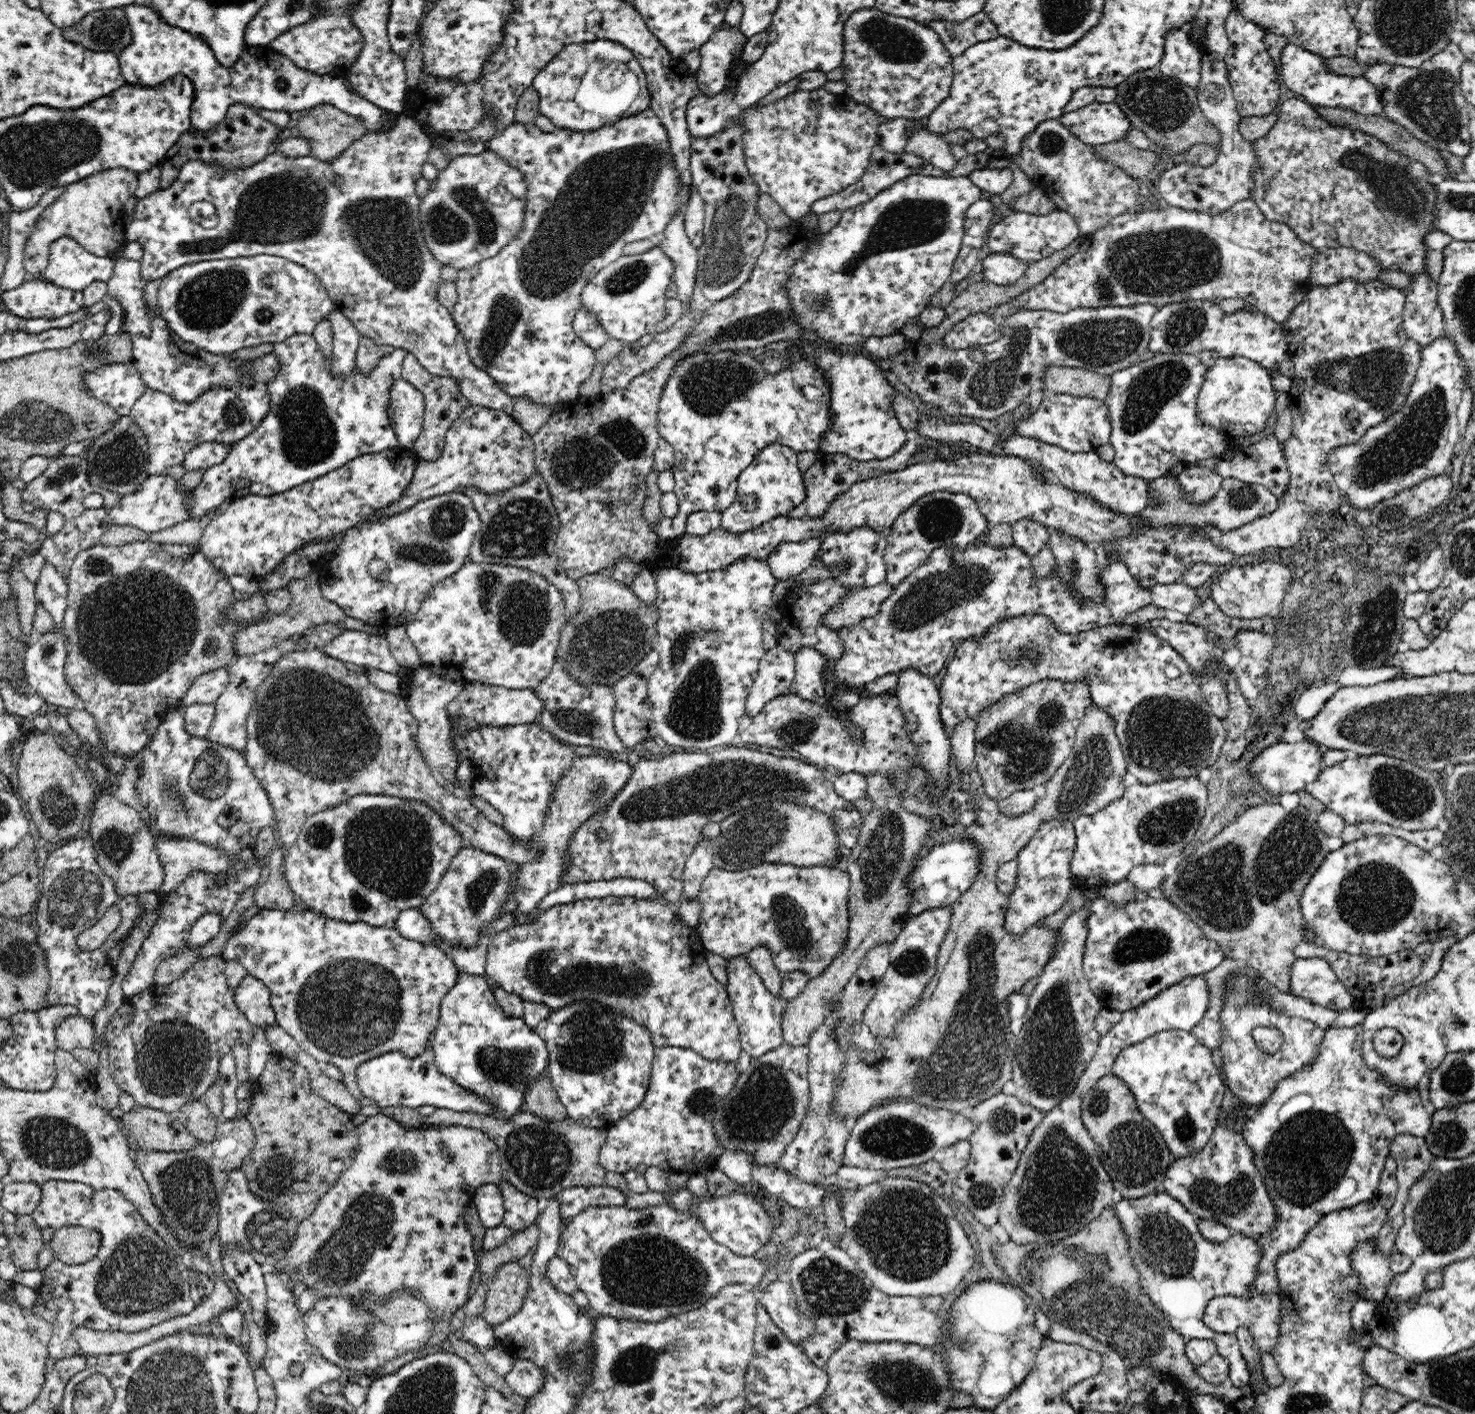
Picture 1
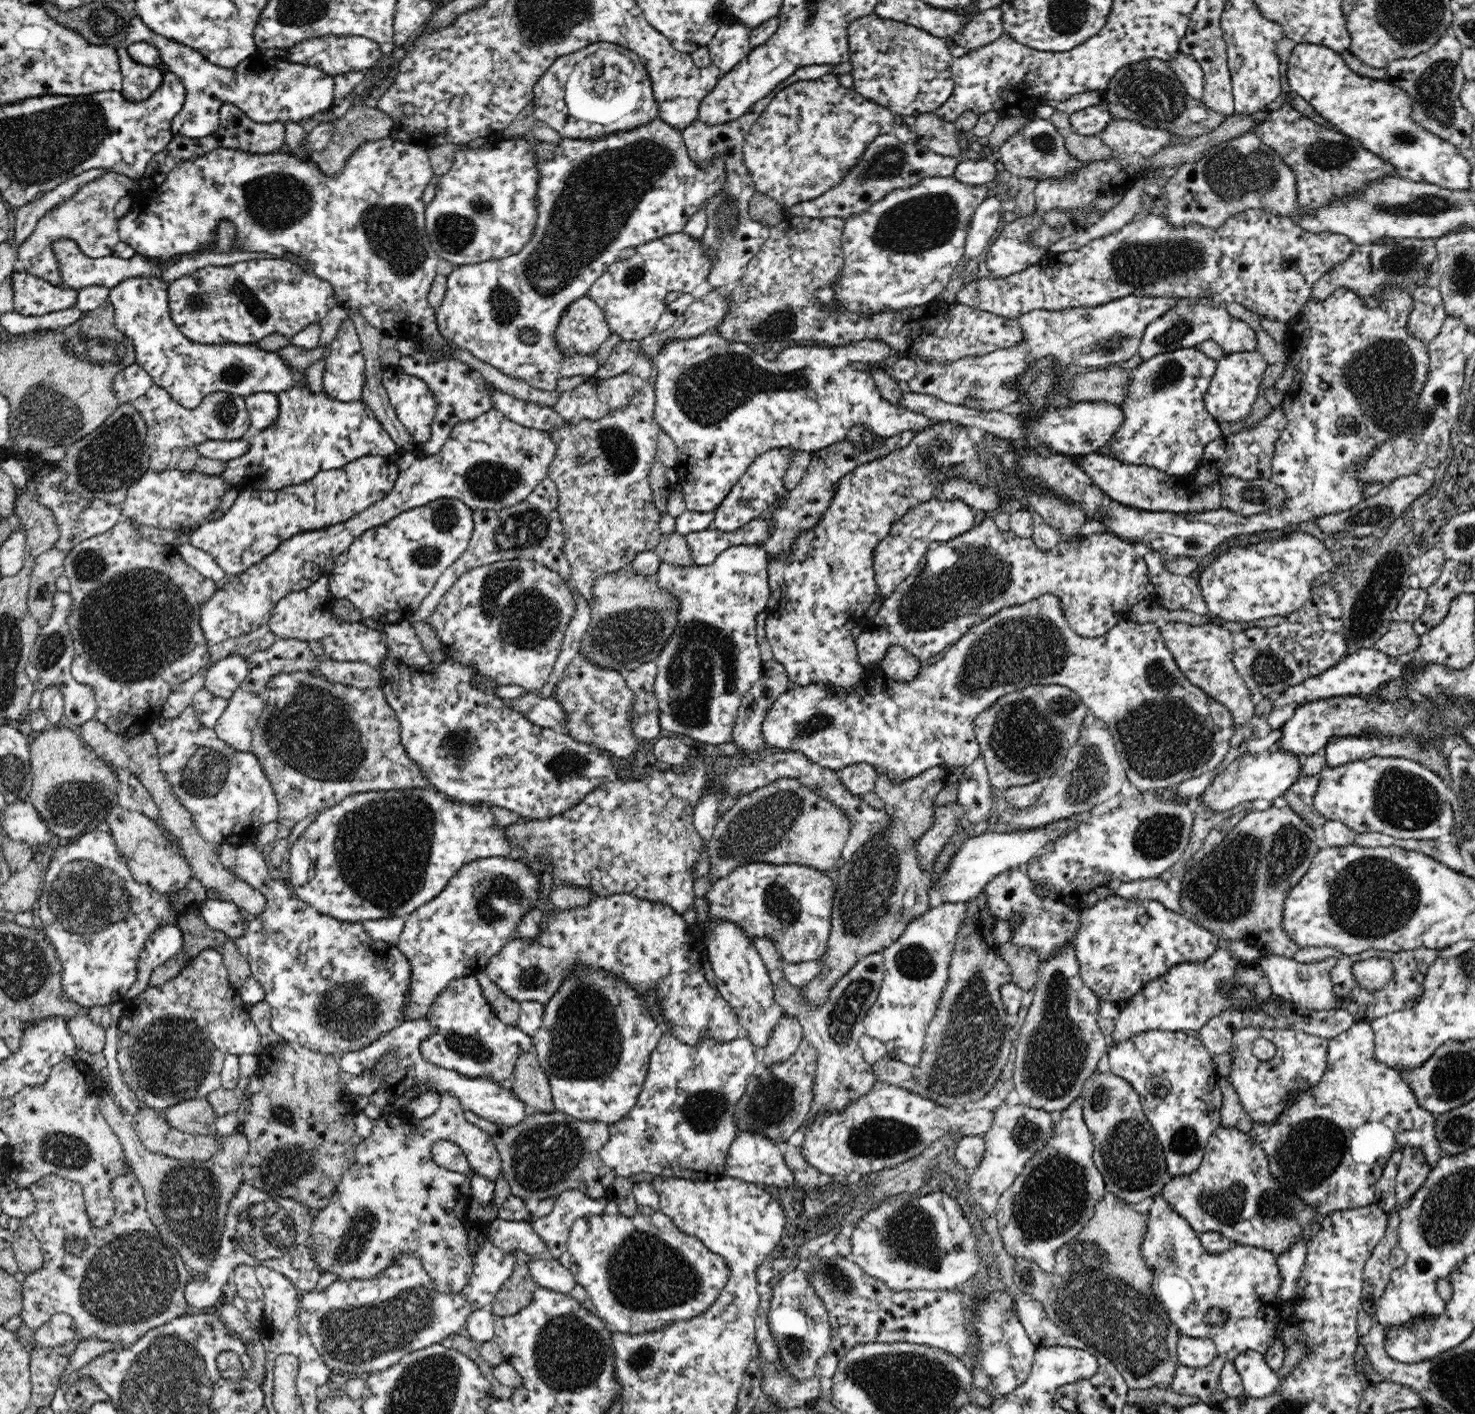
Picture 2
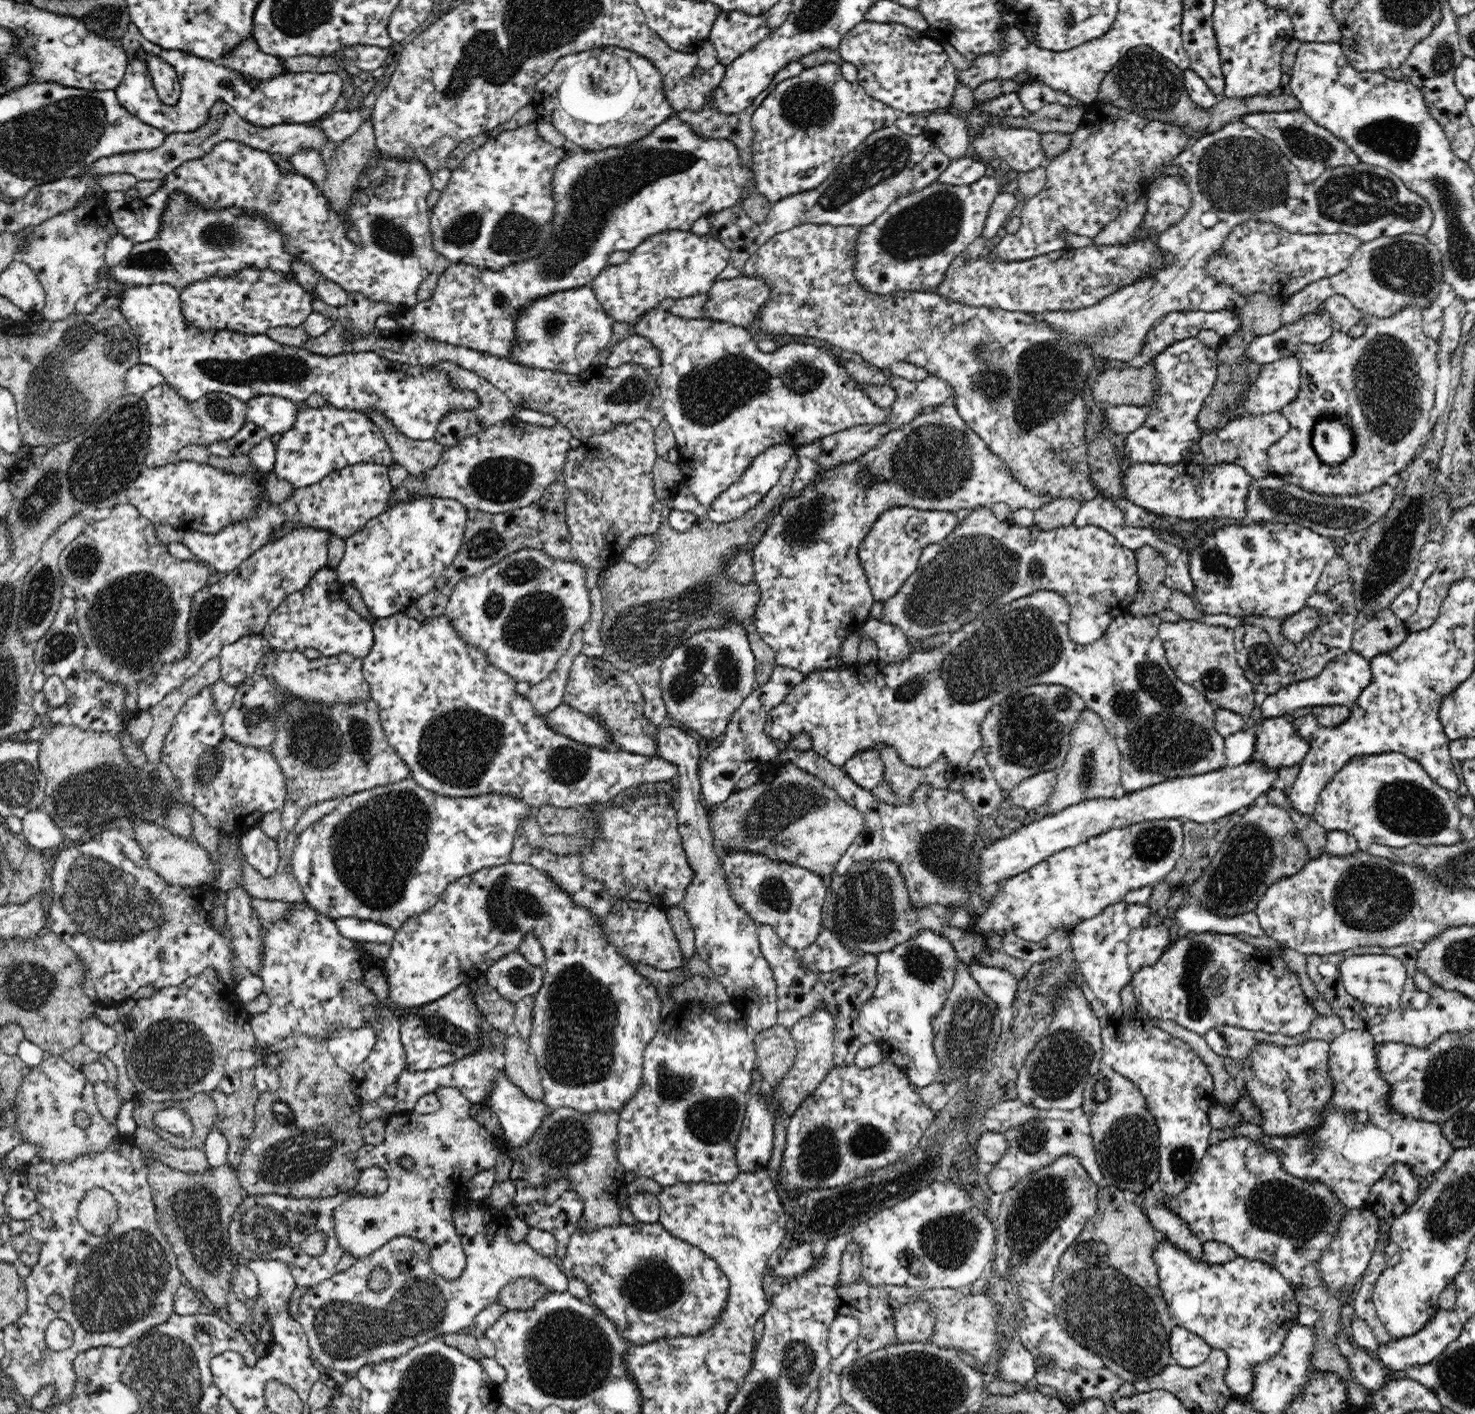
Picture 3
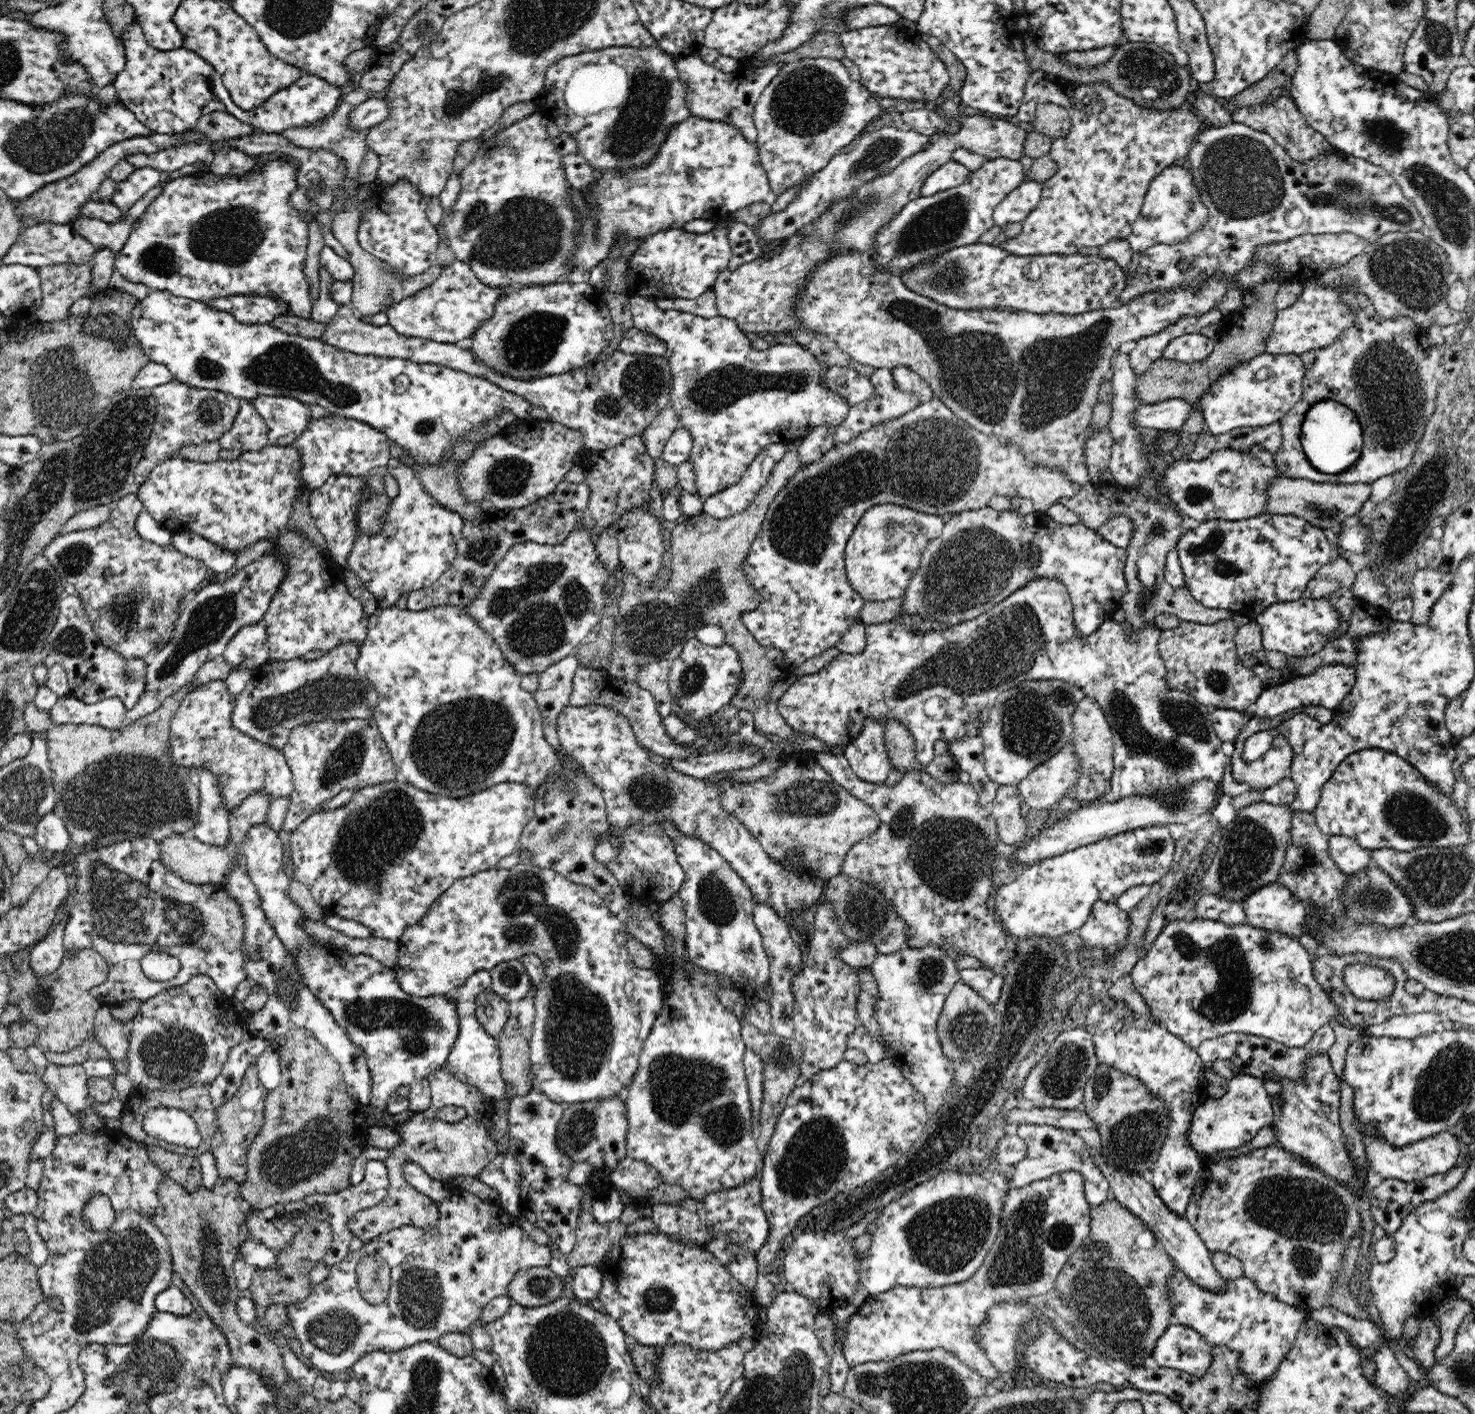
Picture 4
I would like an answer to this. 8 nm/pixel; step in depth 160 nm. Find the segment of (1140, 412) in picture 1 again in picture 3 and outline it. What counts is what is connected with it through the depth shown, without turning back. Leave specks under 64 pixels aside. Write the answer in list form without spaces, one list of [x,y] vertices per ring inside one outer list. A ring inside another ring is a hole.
[[[1197,337],[1174,342],[1153,358],[1161,384],[1160,394],[1141,427],[1127,434],[1124,441],[1125,458],[1130,458],[1134,463],[1157,465],[1186,462],[1190,448],[1199,442],[1204,432],[1208,432],[1196,425],[1196,416],[1216,382],[1216,358],[1216,351]]]

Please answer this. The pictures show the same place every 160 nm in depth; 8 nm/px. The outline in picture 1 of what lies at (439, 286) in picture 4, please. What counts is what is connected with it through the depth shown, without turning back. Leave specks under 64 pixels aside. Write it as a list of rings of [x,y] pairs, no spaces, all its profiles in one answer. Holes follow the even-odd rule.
[[[651,108],[631,117],[624,117],[614,124],[604,125],[598,130],[588,132],[560,129],[553,133],[545,133],[534,123],[514,122],[507,129],[498,132],[488,140],[488,149],[499,154],[501,158],[507,160],[524,175],[528,185],[524,224],[514,240],[504,246],[496,256],[478,263],[474,267],[461,269],[457,272],[455,286],[458,292],[458,301],[451,311],[452,321],[465,340],[472,362],[479,369],[485,370],[510,397],[526,396],[530,401],[540,405],[575,400],[580,396],[579,386],[593,373],[596,362],[595,350],[584,344],[584,341],[575,334],[573,328],[574,316],[583,307],[582,292],[584,288],[590,284],[592,278],[595,278],[600,270],[621,258],[623,246],[652,238],[652,236],[664,232],[664,229],[678,213],[684,214],[694,186],[692,183],[683,184],[681,182],[667,130]]]

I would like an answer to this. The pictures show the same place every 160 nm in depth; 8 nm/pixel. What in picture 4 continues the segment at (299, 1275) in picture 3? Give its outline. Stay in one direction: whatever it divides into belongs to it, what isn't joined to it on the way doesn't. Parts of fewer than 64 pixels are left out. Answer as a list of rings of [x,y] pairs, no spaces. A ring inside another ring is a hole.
[[[370,1159],[365,1164],[365,1175],[360,1183],[346,1186],[339,1193],[330,1194],[311,1194],[296,1202],[286,1204],[275,1204],[264,1210],[255,1210],[248,1223],[243,1225],[246,1234],[250,1234],[252,1239],[262,1242],[270,1251],[282,1251],[287,1245],[291,1244],[293,1237],[300,1232],[304,1224],[314,1221],[327,1221],[333,1229],[332,1247],[325,1255],[322,1262],[326,1267],[332,1267],[341,1262],[350,1251],[349,1245],[354,1233],[350,1231],[348,1222],[361,1210],[366,1210],[376,1206],[387,1197],[389,1187],[389,1176],[387,1166],[378,1159]]]

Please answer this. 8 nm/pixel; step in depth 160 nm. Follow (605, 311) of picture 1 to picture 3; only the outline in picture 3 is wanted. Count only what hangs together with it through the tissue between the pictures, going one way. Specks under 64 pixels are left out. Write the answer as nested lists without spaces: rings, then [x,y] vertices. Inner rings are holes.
[[[666,230],[641,242],[620,266],[605,267],[590,286],[596,299],[615,322],[634,326],[646,310],[654,308],[664,299],[706,295],[724,272],[730,258],[728,247],[709,234]]]

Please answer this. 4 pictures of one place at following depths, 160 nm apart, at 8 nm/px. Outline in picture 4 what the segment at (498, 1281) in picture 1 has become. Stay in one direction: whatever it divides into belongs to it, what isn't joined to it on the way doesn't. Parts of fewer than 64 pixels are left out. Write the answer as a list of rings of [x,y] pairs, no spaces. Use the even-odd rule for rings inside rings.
[[[530,1266],[516,1272],[508,1297],[522,1306],[540,1306],[566,1294],[561,1278],[549,1266]]]

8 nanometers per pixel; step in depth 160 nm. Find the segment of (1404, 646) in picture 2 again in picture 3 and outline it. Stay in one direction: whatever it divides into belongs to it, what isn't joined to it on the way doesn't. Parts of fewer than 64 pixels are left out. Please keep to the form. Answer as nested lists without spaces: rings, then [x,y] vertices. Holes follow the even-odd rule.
[[[1389,606],[1363,618],[1365,622],[1353,632],[1350,651],[1367,660],[1382,652],[1394,650],[1409,632],[1405,621],[1396,617]]]

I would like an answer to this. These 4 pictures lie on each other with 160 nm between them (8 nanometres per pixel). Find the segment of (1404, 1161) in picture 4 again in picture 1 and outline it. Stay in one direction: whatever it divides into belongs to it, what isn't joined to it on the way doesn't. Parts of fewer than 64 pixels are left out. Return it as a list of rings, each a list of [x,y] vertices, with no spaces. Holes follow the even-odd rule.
[[[1360,1025],[1352,1028],[1339,1028],[1328,1029],[1325,1032],[1323,1041],[1321,1042],[1318,1056],[1315,1061],[1303,1069],[1300,1069],[1296,1074],[1281,1080],[1278,1086],[1272,1091],[1270,1098],[1258,1109],[1253,1111],[1251,1115],[1243,1121],[1240,1129],[1242,1130],[1243,1137],[1246,1139],[1248,1146],[1252,1147],[1254,1153],[1254,1162],[1262,1175],[1265,1187],[1268,1189],[1272,1202],[1276,1205],[1276,1210],[1280,1220],[1276,1222],[1276,1230],[1264,1238],[1257,1240],[1258,1245],[1262,1247],[1262,1262],[1259,1265],[1258,1278],[1256,1278],[1256,1291],[1264,1294],[1280,1294],[1280,1279],[1276,1272],[1276,1262],[1282,1254],[1294,1252],[1300,1248],[1302,1240],[1306,1238],[1306,1234],[1312,1230],[1318,1222],[1324,1217],[1325,1214],[1332,1211],[1342,1210],[1346,1207],[1353,1207],[1364,1201],[1374,1199],[1375,1192],[1380,1184],[1381,1174],[1386,1162],[1386,1158],[1390,1156],[1390,1145],[1392,1141],[1400,1135],[1412,1135],[1417,1137],[1426,1137],[1431,1129],[1431,1118],[1433,1114],[1429,1114],[1424,1105],[1422,1105],[1422,1098],[1417,1090],[1413,1087],[1394,1086],[1390,1084],[1385,1076],[1379,1072],[1372,1070],[1364,1060],[1361,1048],[1363,1043],[1363,1031]]]

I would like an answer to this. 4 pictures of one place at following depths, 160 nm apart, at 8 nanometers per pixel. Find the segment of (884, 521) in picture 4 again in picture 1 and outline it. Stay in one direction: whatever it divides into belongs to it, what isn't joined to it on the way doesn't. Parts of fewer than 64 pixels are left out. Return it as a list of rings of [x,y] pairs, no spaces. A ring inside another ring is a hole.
[[[936,491],[916,499],[888,528],[888,544],[884,551],[886,583],[895,587],[903,578],[912,574],[933,550],[946,546],[966,548],[988,530],[988,519],[971,496]]]

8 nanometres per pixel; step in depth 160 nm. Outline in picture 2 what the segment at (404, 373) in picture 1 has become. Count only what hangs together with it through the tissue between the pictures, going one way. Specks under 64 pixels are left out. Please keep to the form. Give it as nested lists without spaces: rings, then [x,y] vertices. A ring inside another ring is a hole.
[[[417,350],[410,356],[399,358],[401,369],[406,374],[421,378],[434,393],[438,407],[431,426],[430,438],[423,444],[425,454],[433,453],[442,448],[452,429],[459,423],[471,421],[490,409],[496,409],[492,399],[492,389],[489,382],[475,369],[466,363],[452,357],[435,358],[428,352]]]

